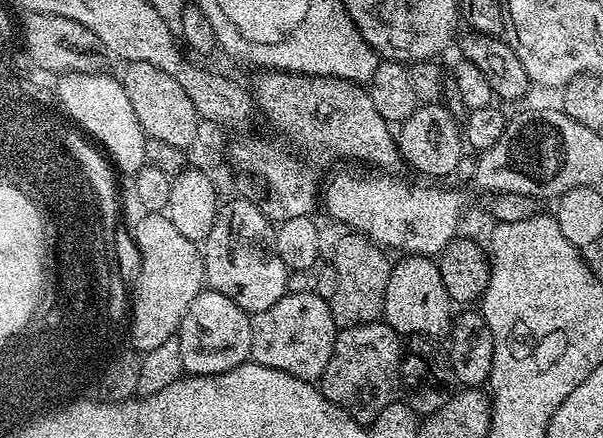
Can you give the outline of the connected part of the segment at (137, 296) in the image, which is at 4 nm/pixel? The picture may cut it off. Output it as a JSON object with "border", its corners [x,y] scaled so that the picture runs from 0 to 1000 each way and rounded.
{"border":[[[237,484],[232,502],[221,514],[221,537],[227,571],[232,573],[232,621],[221,646],[221,674],[214,685],[214,760],[217,776],[231,792],[232,806],[254,799],[254,790],[267,790],[267,781],[280,781],[295,760],[300,735],[307,726],[307,708],[340,658],[337,619],[337,578],[325,550],[307,543],[307,534],[294,527],[294,516],[269,484]]]}

